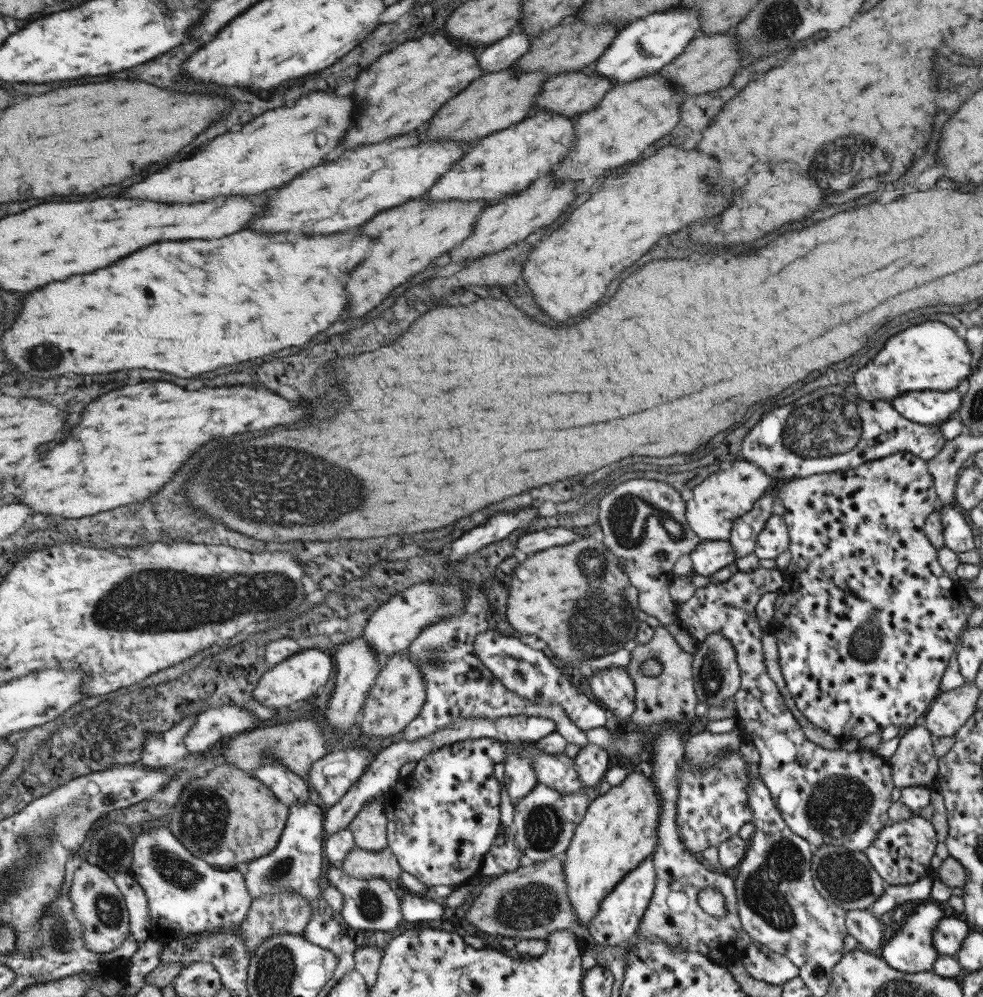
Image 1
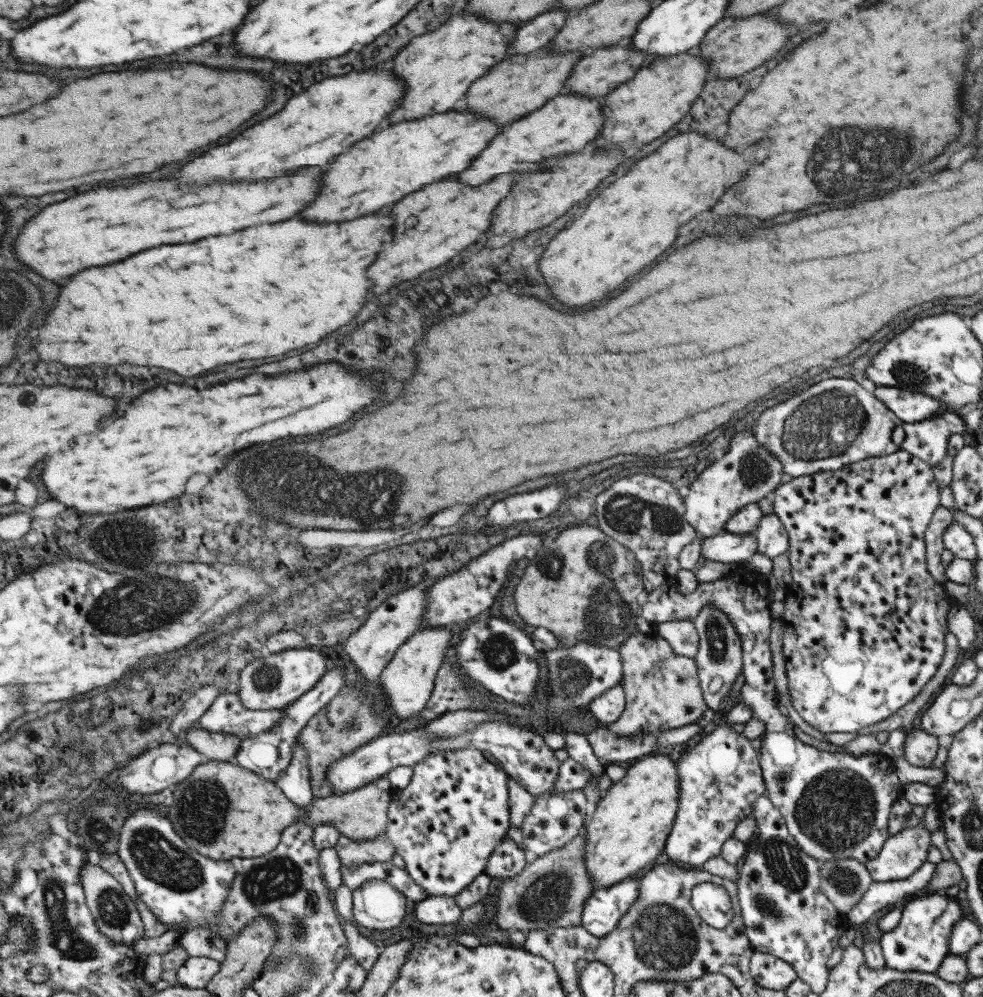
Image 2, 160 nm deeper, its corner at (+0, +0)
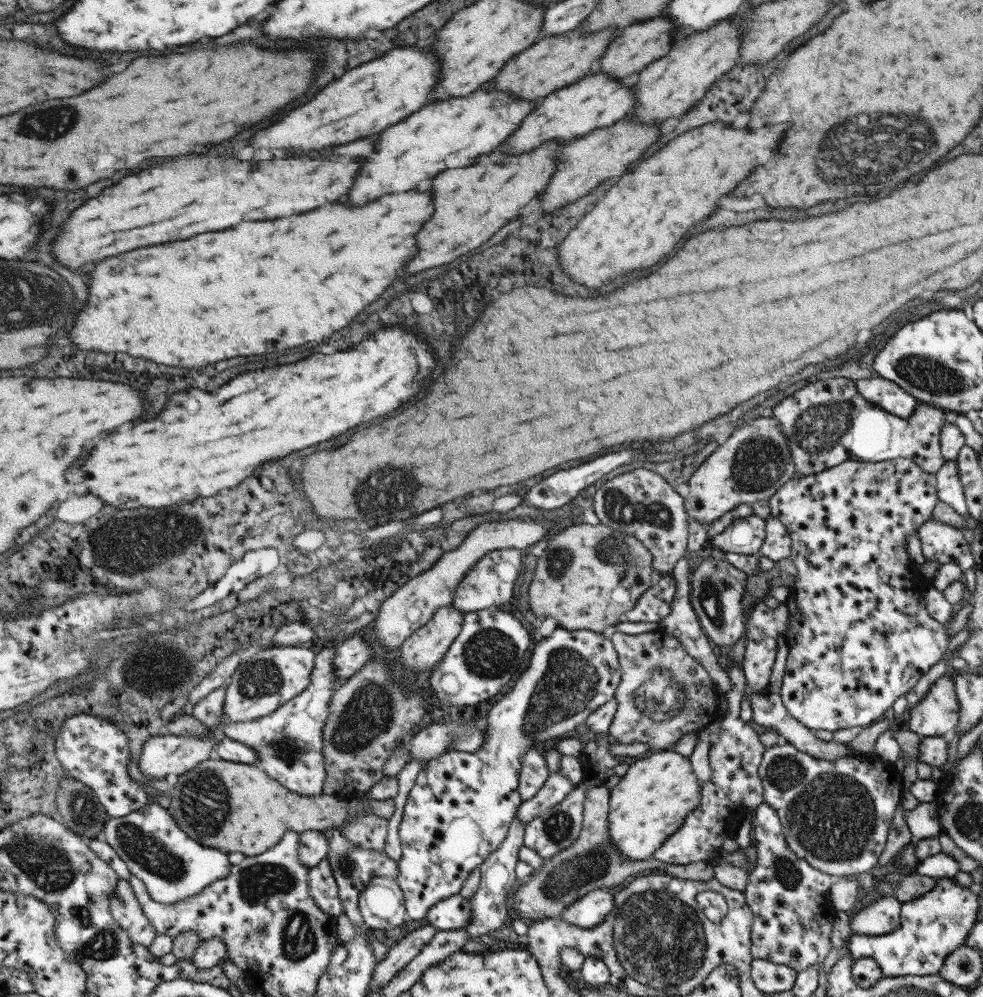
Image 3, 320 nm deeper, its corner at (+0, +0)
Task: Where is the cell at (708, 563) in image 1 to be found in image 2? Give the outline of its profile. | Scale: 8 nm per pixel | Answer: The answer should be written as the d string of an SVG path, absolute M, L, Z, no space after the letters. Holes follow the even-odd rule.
M723 530L721 534L700 538L699 554L701 561L743 564L755 553L756 545L753 534L731 534Z

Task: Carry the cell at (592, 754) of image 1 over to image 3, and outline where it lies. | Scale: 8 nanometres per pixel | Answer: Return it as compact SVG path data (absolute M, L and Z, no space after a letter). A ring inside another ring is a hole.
M558 770L549 773L545 782L541 785L535 796L524 800L517 808L515 816L520 820L520 824L526 825L533 818L541 815L545 810L555 806L573 788L567 778Z

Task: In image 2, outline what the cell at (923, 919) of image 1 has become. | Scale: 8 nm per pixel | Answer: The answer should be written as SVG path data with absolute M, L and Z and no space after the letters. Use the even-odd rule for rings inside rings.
M932 892L907 900L900 910L897 926L883 933L878 940L884 966L901 972L935 973L948 955L948 940L952 926L963 916L956 897Z

